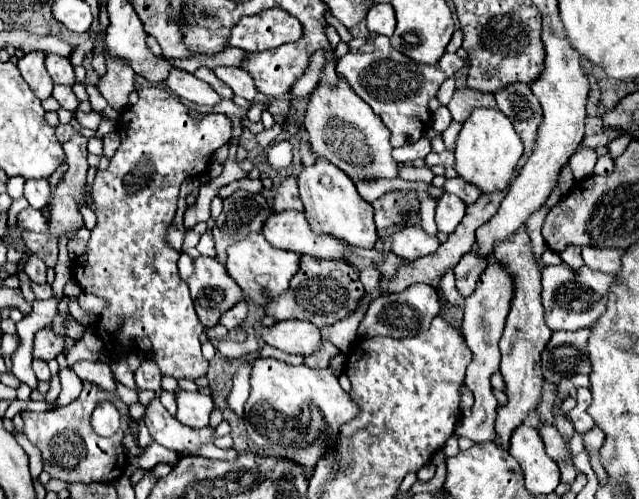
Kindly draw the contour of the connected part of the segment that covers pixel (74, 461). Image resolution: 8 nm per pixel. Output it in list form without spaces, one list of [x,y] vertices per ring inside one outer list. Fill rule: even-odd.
[[[83,381],[83,391],[73,403],[59,407],[55,411],[43,411],[43,413],[25,411],[23,413],[23,421],[25,421],[23,433],[43,453],[45,471],[51,477],[63,479],[67,483],[77,483],[81,479],[89,479],[81,483],[93,483],[93,481],[113,483],[125,473],[127,455],[121,445],[121,429],[113,437],[101,437],[91,429],[91,423],[89,423],[95,405],[103,401],[119,401],[119,397],[99,389],[97,385],[89,381]]]

